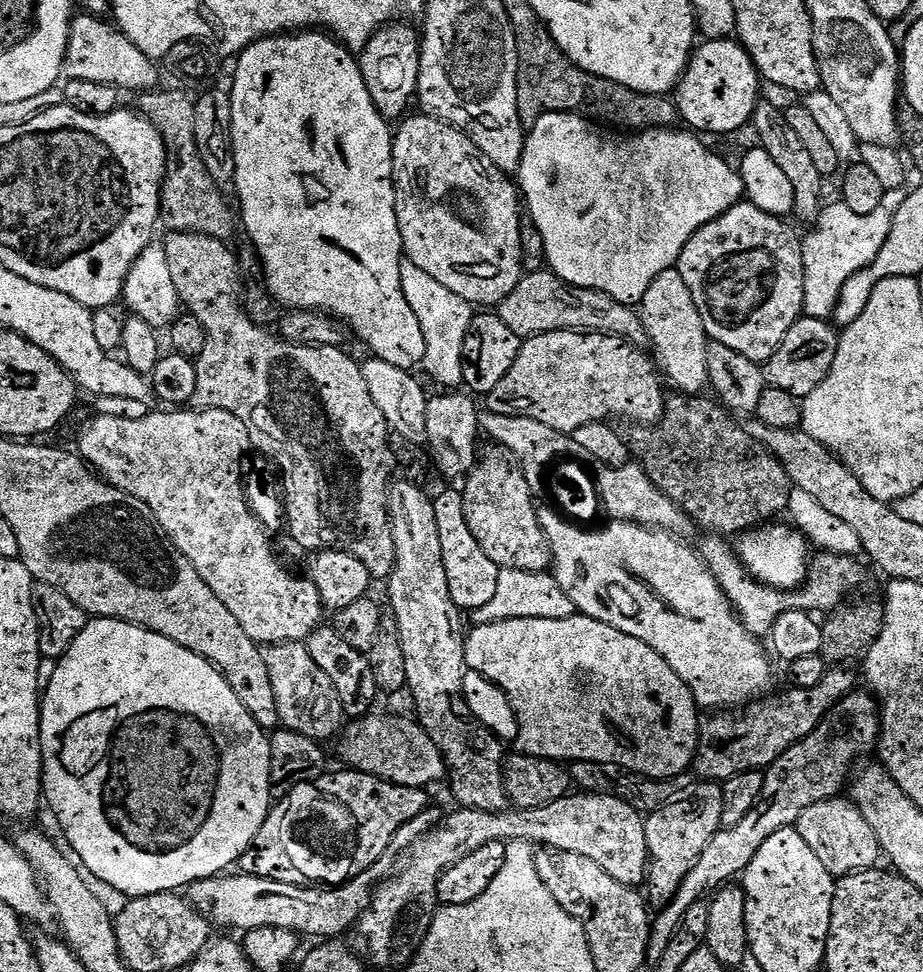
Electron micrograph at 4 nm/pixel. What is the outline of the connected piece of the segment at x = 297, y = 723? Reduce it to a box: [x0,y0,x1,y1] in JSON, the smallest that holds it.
[263,643,346,742]

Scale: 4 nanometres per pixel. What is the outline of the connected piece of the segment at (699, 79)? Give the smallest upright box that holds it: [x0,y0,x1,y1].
[674,38,762,136]

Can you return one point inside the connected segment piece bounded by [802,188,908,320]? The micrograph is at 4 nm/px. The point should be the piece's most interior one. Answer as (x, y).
(843, 243)

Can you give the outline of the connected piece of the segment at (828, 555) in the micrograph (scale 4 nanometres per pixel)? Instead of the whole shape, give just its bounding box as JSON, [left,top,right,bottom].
[698,534,864,638]

